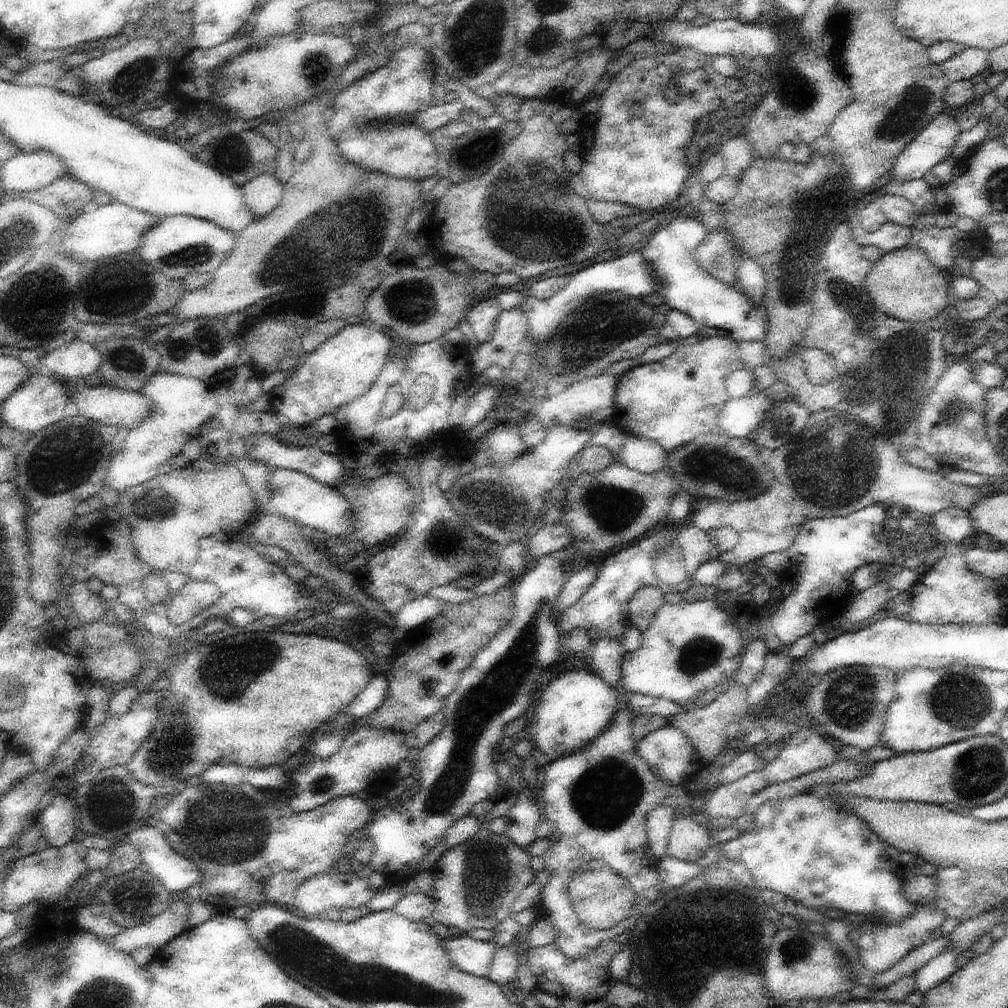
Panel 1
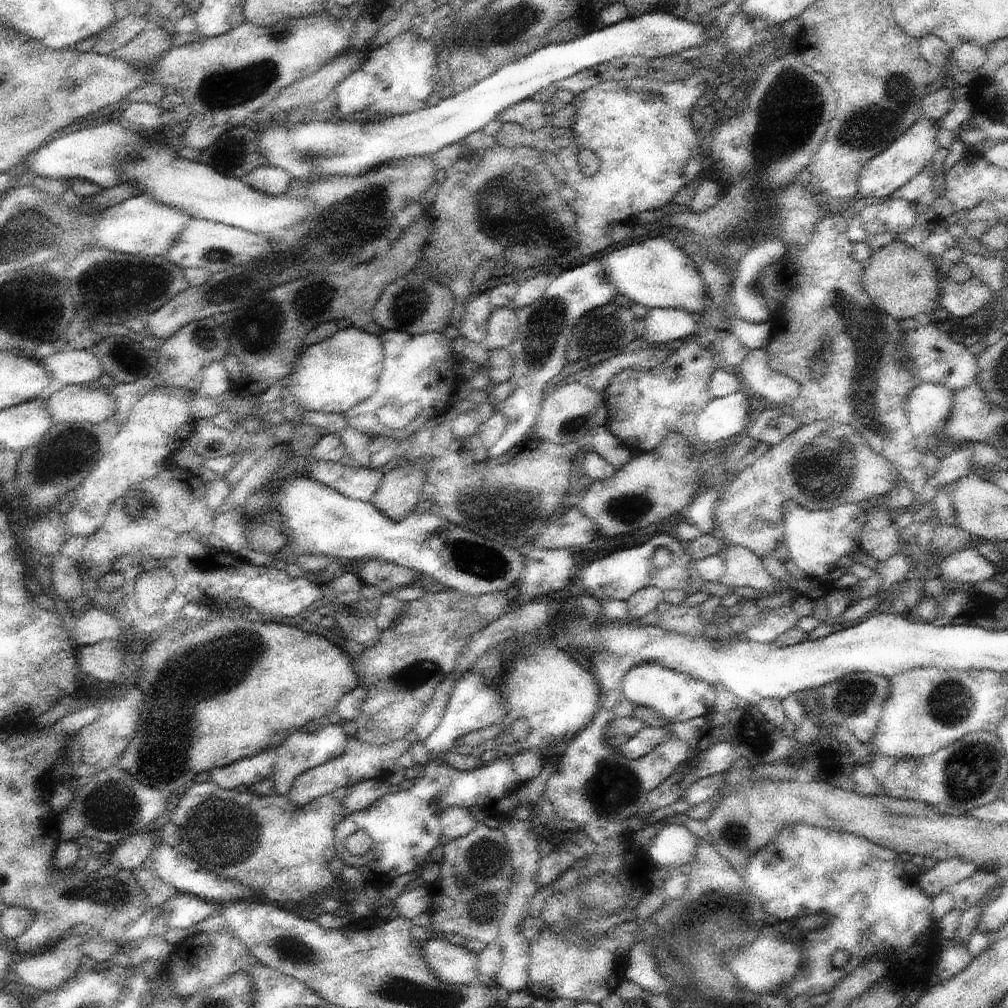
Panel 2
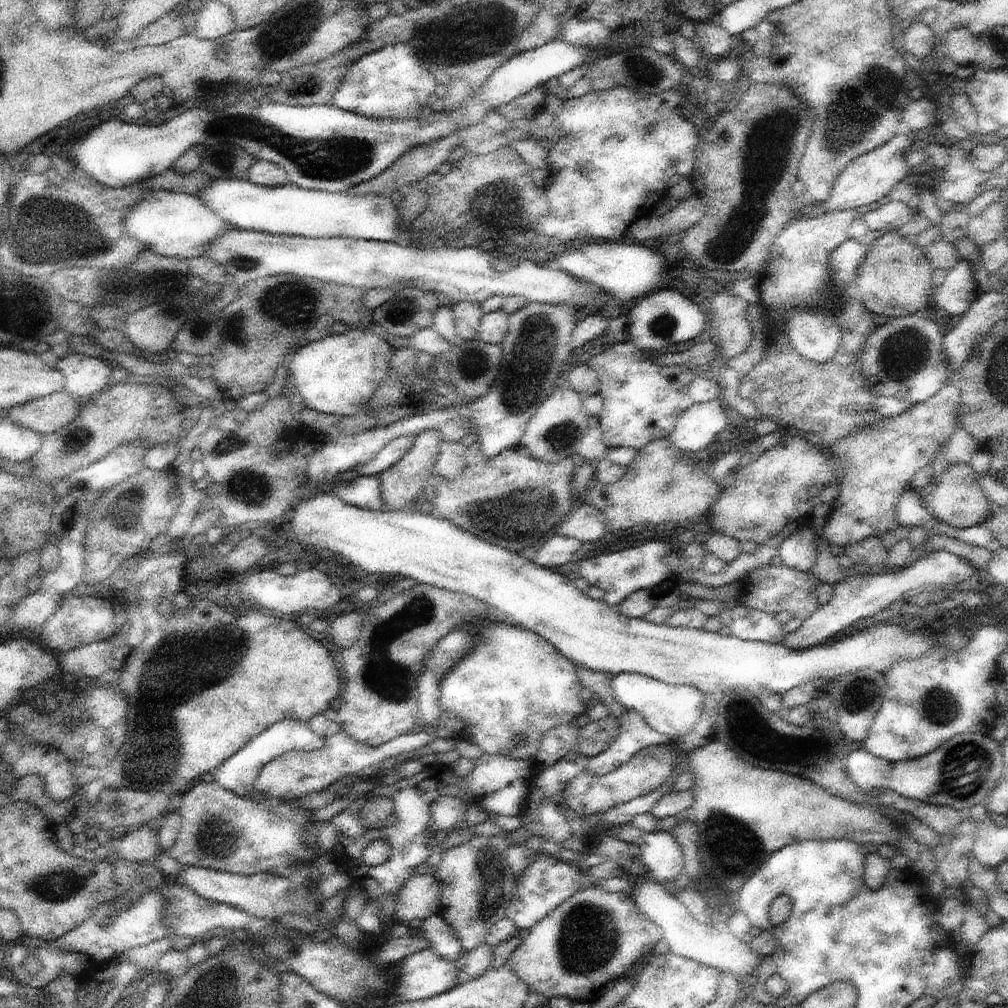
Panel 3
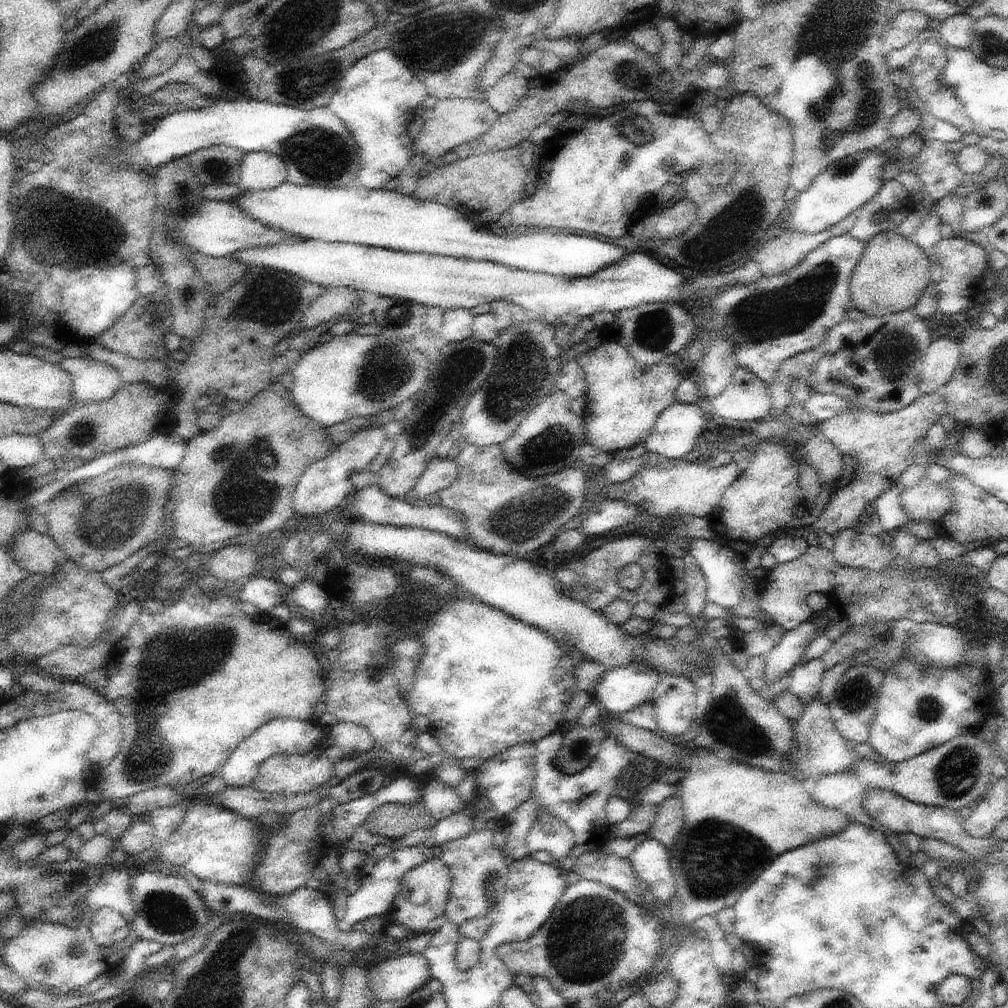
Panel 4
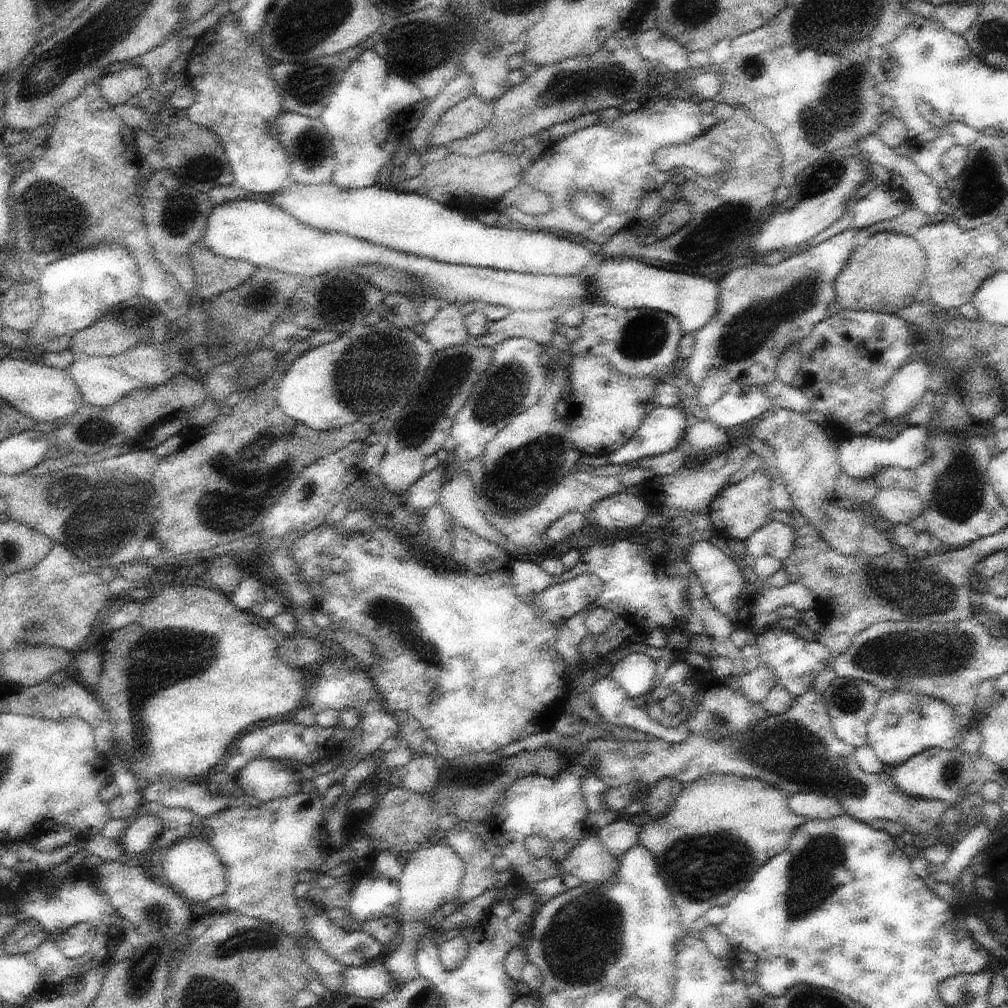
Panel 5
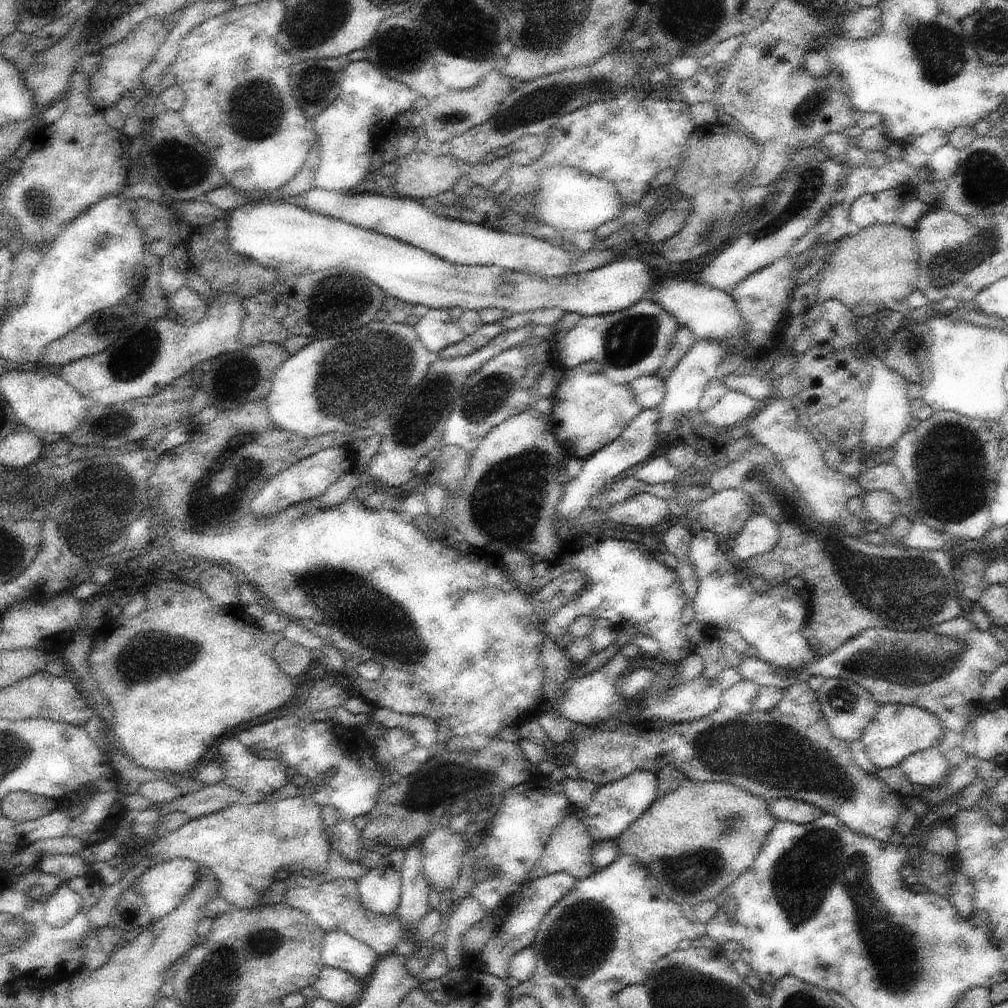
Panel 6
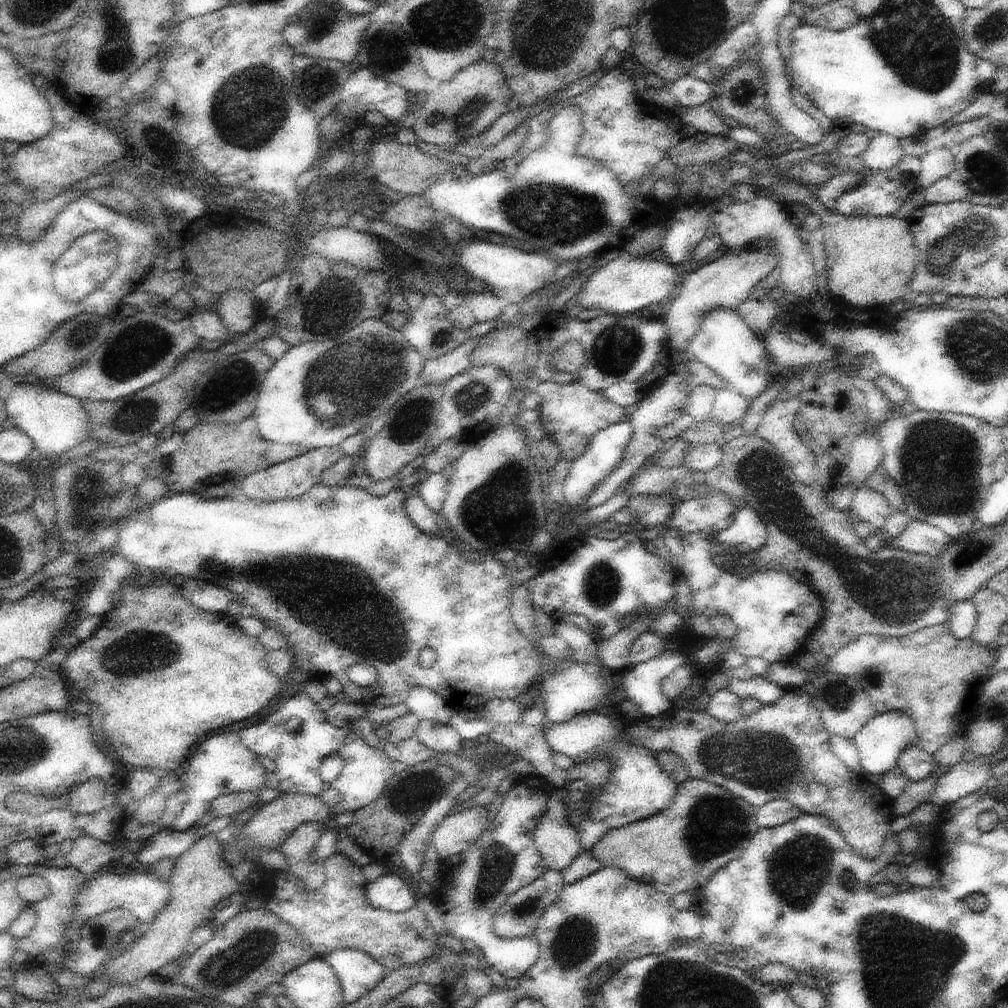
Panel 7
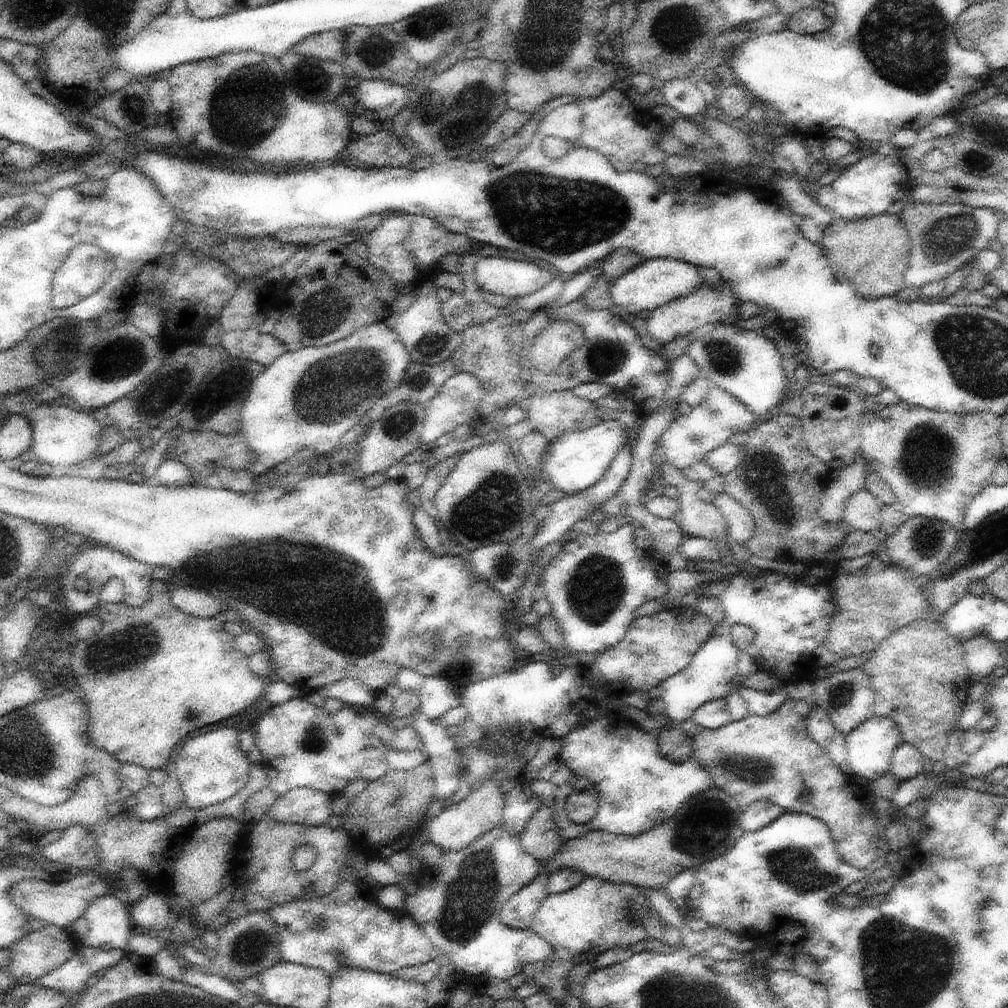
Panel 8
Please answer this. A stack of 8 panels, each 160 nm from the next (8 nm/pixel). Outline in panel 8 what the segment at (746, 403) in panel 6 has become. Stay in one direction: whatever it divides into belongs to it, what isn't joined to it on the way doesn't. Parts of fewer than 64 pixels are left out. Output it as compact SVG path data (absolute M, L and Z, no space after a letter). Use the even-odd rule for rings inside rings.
M713 384L709 388L706 400L684 416L676 420L664 431L658 450L665 456L666 462L674 465L679 471L702 461L717 446L723 445L730 436L750 431L756 420L755 414L733 394Z

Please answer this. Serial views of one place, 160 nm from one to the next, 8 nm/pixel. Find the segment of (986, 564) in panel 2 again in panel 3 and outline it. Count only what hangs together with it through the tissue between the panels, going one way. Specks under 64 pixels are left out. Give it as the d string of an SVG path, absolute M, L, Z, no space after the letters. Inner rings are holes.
M939 550L930 553L924 558L918 559L910 568L900 570L898 574L880 573L879 575L853 575L836 581L833 586L833 597L827 605L821 606L812 616L809 616L793 633L786 633L781 640L784 646L794 650L804 650L813 646L825 643L835 634L846 630L852 626L856 620L873 616L880 610L900 603L900 598L904 592L920 586L928 589L955 588L960 582L972 578L978 574L976 566L957 554Z

